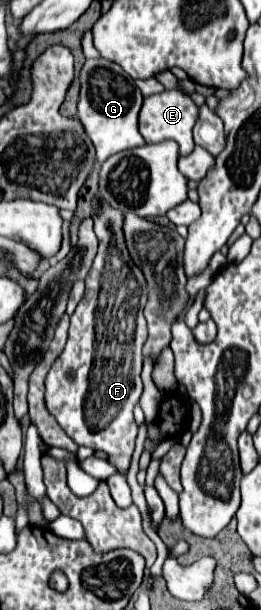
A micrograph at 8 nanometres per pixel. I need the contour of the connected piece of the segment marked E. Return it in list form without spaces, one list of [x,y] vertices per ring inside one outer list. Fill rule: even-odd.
[[[167,89],[143,101],[143,107],[139,113],[139,131],[147,143],[161,143],[161,141],[173,139],[179,143],[179,153],[189,155],[195,149],[191,131],[197,119],[199,119],[199,107],[193,103],[193,99],[179,89]]]

